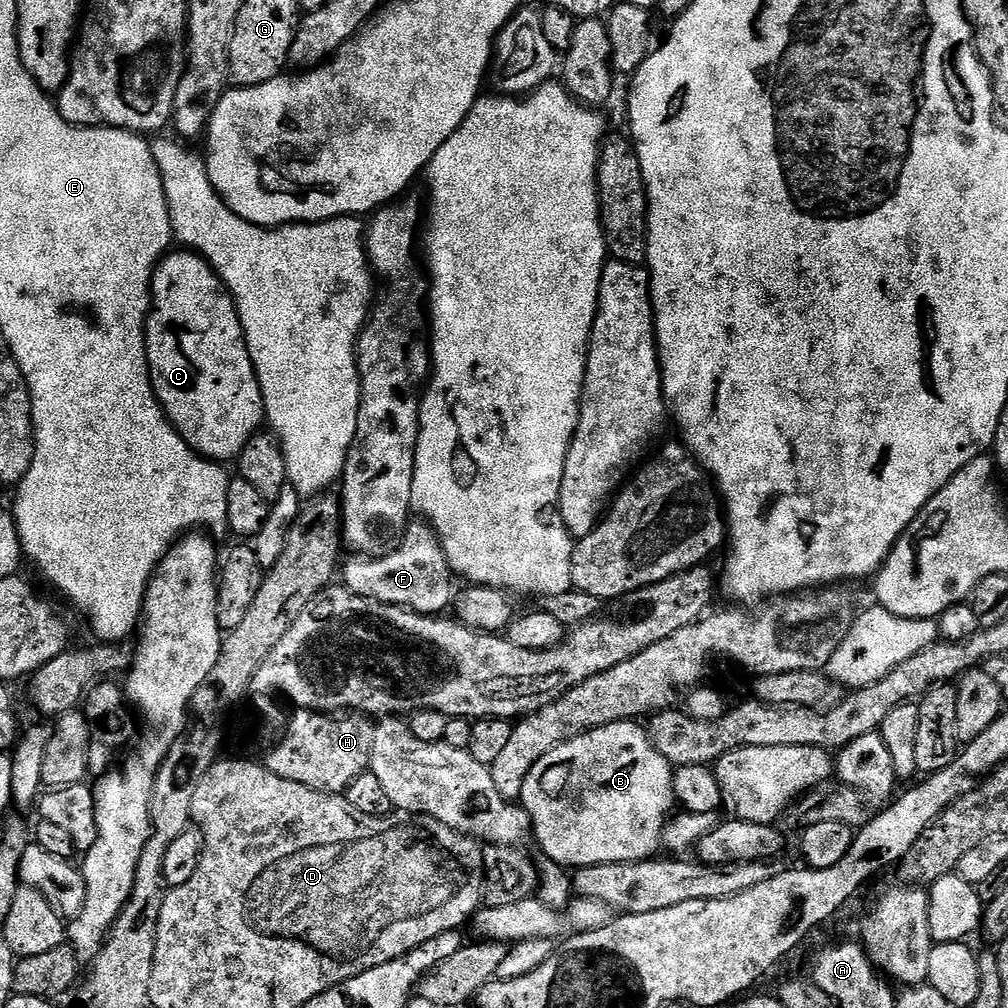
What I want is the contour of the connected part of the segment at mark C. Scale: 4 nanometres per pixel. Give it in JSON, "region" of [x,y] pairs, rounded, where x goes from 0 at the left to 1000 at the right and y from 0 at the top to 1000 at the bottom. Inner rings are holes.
{"region":[[[171,248],[160,257],[155,263],[151,272],[151,304],[147,312],[147,320],[143,326],[143,338],[145,339],[145,351],[147,352],[147,366],[151,376],[151,386],[163,404],[163,409],[167,413],[168,419],[177,427],[177,431],[184,437],[188,443],[193,444],[200,452],[205,452],[211,458],[223,458],[222,456],[233,457],[237,453],[250,433],[259,428],[263,420],[262,411],[262,392],[256,383],[256,375],[252,363],[248,359],[248,351],[244,343],[244,335],[240,327],[238,313],[234,307],[234,301],[226,290],[226,286],[218,278],[218,273],[206,263],[201,254],[190,248]]]}

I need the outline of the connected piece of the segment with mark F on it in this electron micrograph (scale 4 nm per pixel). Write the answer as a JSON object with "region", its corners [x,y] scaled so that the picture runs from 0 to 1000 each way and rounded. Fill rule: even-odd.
{"region":[[[413,514],[402,524],[400,532],[388,546],[375,552],[349,550],[340,557],[340,582],[359,593],[406,603],[420,611],[435,611],[450,599],[450,568],[444,560],[438,538],[428,520]]]}

